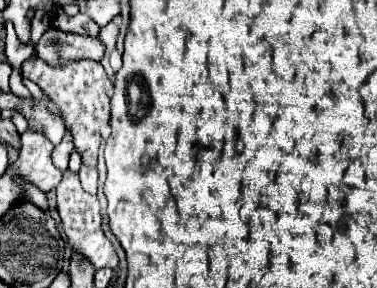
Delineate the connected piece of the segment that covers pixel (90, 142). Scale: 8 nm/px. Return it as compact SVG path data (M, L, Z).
M28 60L22 64L22 76L36 82L58 104L66 126L72 130L74 146L82 154L82 162L88 166L96 166L98 148L102 140L100 126L110 118L108 88L112 88L112 82L108 80L102 64L96 60L80 60L54 68L46 66L44 60Z

